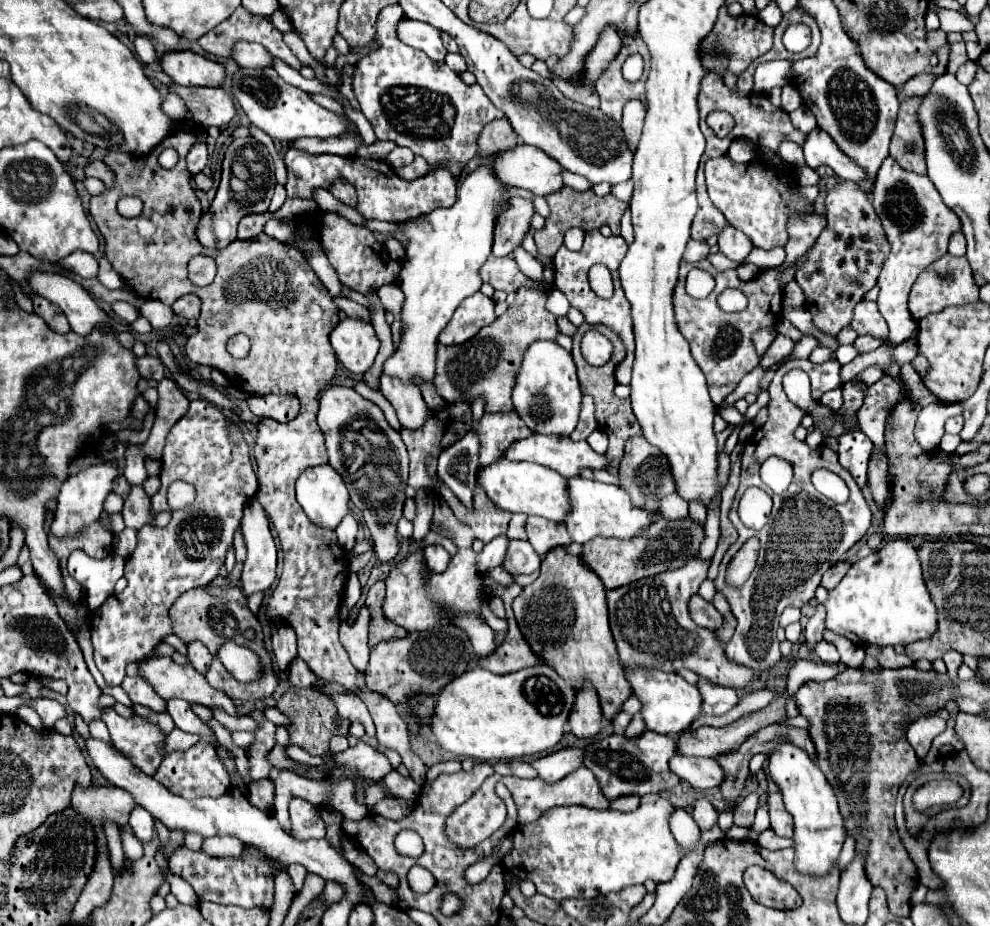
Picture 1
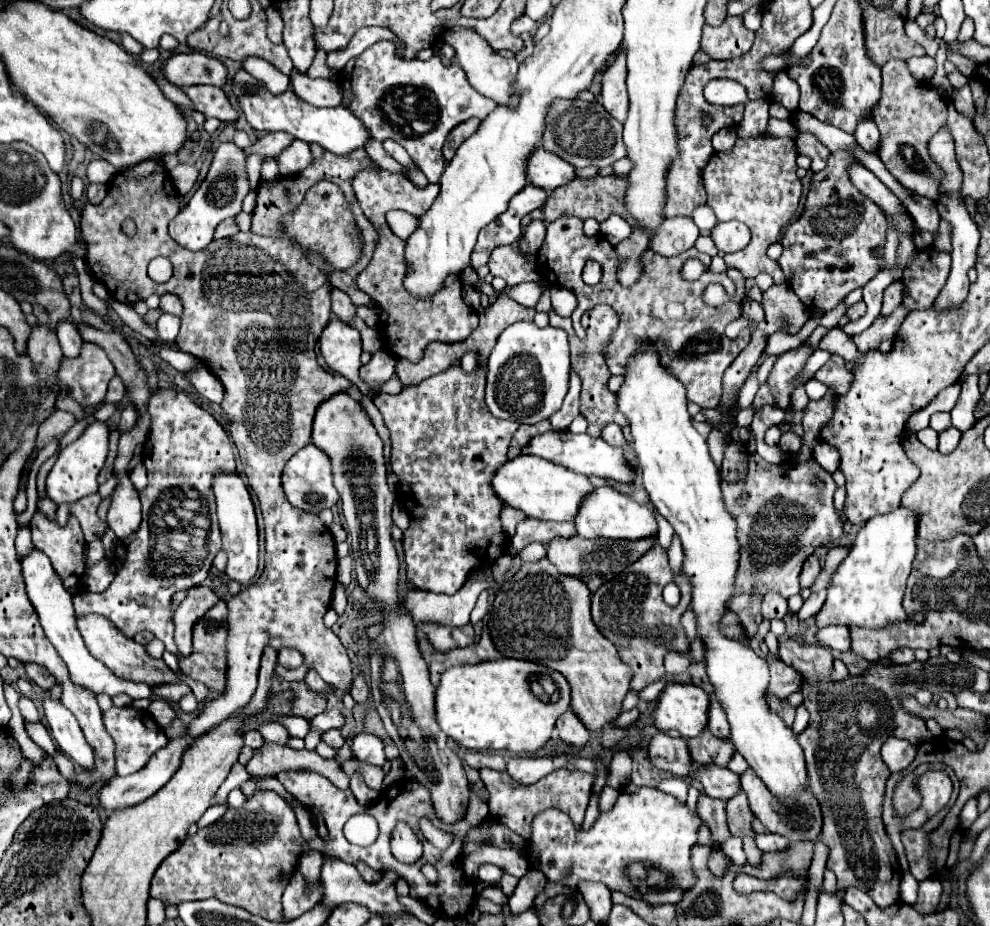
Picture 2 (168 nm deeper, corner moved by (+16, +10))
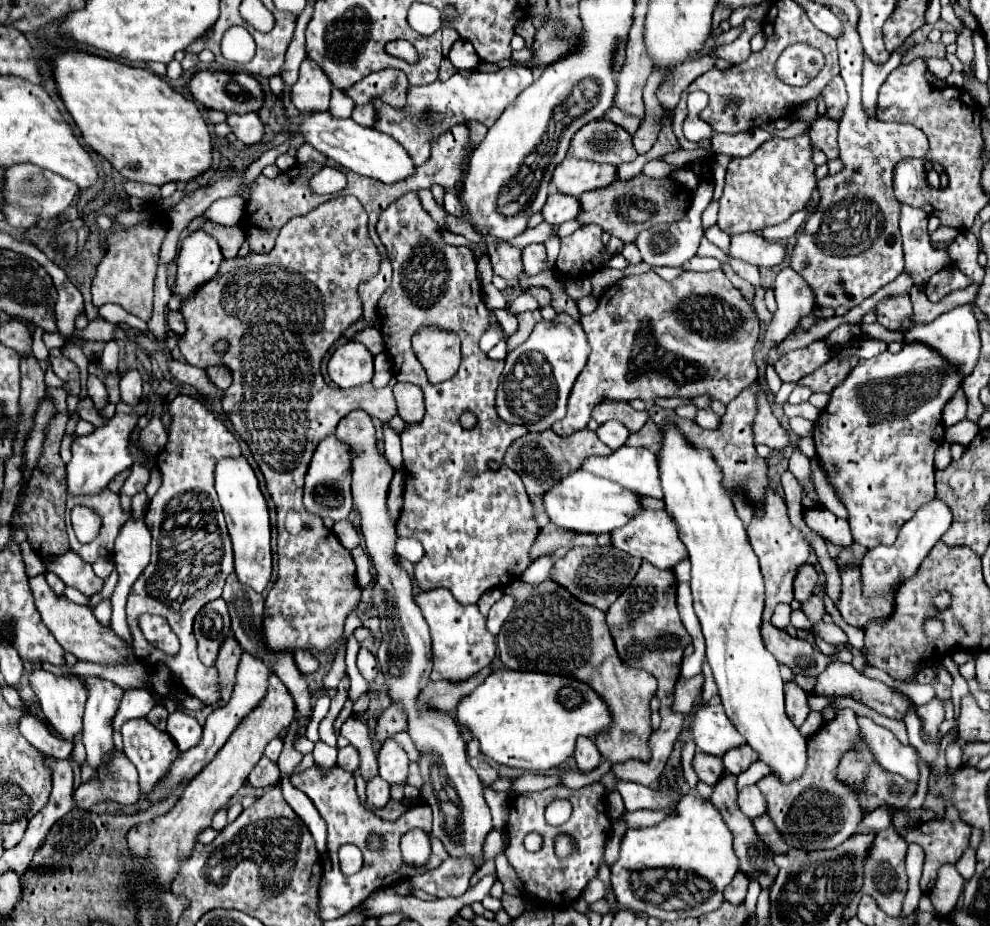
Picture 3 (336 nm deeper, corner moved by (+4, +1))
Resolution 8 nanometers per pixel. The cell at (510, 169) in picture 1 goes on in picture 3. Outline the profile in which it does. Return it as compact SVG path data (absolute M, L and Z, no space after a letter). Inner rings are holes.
M566 157L554 171L554 185L564 195L582 195L586 191L602 189L618 179L618 167L596 161L582 161Z

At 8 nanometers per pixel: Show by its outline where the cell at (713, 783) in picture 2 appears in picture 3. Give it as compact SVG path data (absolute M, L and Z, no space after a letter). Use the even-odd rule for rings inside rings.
M750 785L750 787L744 787L740 793L738 793L738 805L740 805L740 811L750 817L750 819L756 819L756 817L762 817L768 809L768 803L764 799L764 795L760 793L760 789L756 785Z

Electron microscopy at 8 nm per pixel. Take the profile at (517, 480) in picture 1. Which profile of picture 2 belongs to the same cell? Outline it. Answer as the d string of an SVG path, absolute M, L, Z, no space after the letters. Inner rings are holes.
M516 456L494 472L492 490L504 504L522 510L530 518L572 522L580 500L584 500L584 496L592 492L594 486L586 476L568 472L566 468L560 468L558 464L552 464L540 456Z

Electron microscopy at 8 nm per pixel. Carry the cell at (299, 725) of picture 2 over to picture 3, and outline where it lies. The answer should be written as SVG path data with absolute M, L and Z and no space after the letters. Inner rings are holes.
M318 741L318 743L316 743L314 765L318 767L318 771L320 771L322 775L326 775L332 767L336 767L336 747L328 747L326 743Z

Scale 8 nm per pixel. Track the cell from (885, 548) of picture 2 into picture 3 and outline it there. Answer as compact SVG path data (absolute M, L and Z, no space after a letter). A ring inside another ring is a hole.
M930 501L926 505L922 505L914 517L904 523L904 527L900 529L898 533L898 539L894 545L886 547L886 545L878 545L874 549L868 549L864 559L862 559L862 583L864 583L864 595L868 597L880 597L884 593L890 593L894 591L904 579L912 577L918 567L920 567L920 561L926 559L926 555L930 553L930 549L940 541L940 537L948 531L952 523L952 513L950 513L950 507L944 503L944 501Z

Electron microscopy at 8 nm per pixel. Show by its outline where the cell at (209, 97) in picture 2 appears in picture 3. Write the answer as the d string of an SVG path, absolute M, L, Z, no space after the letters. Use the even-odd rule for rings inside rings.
M246 113L246 115L228 115L228 125L232 127L234 135L244 143L244 145L256 145L262 141L264 127L262 121L256 113Z

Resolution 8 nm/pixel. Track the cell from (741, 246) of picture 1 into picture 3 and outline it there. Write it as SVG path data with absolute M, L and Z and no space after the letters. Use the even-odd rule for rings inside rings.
M740 233L732 237L730 243L730 255L736 259L742 259L756 267L774 269L782 265L786 257L786 249L780 243L766 241L764 237L758 237L754 233Z

